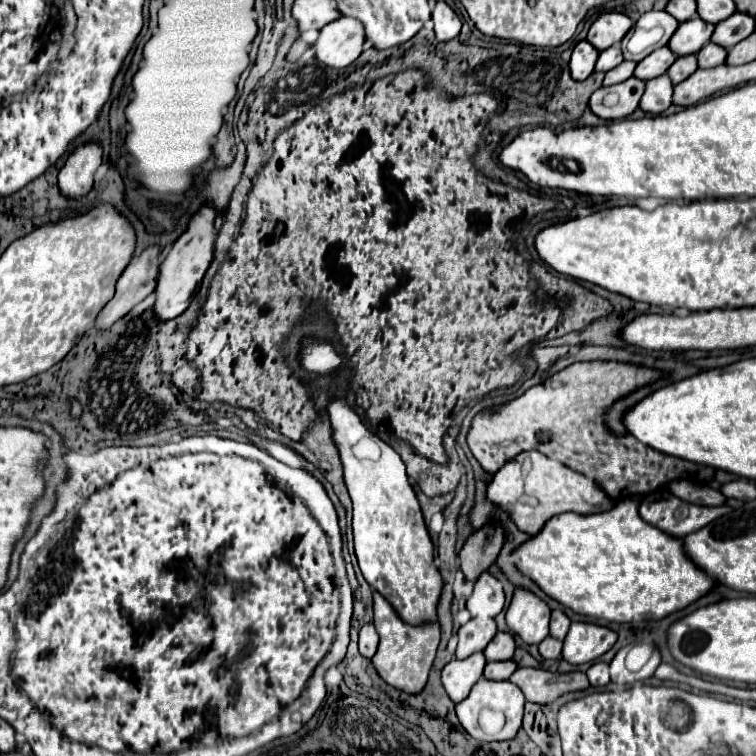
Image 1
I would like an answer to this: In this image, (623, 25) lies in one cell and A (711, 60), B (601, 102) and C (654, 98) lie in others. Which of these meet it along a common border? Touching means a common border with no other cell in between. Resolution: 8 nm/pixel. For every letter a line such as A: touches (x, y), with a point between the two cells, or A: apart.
A: apart
B: apart
C: apart

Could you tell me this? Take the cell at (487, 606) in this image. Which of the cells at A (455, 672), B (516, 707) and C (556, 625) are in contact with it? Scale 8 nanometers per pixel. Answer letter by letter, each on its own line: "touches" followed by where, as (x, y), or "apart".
A: apart
B: apart
C: apart

